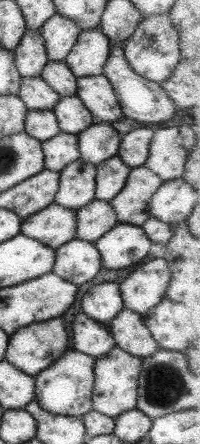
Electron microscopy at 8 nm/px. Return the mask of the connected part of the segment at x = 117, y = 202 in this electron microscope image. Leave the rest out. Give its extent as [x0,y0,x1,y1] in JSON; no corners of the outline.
[108,166,161,227]

